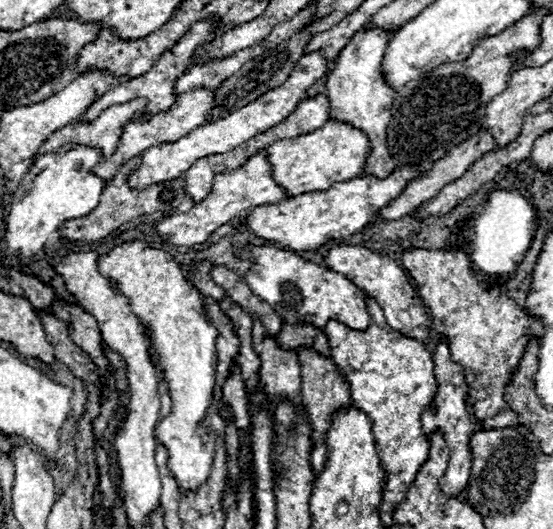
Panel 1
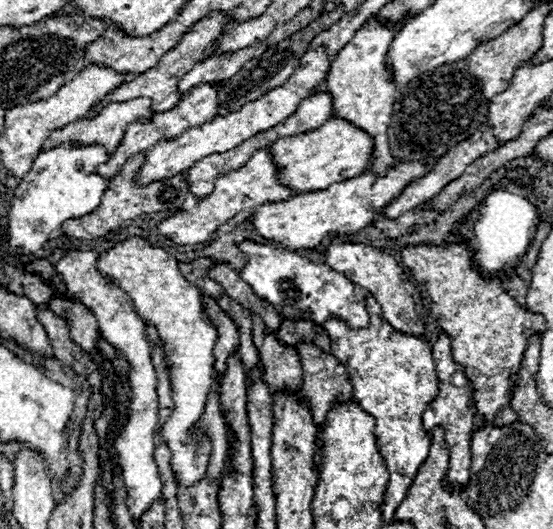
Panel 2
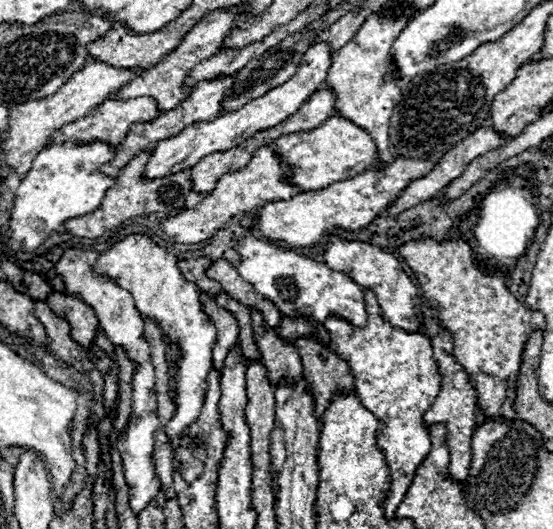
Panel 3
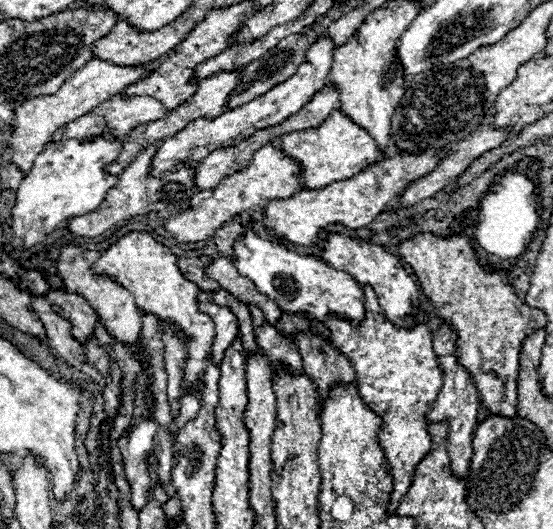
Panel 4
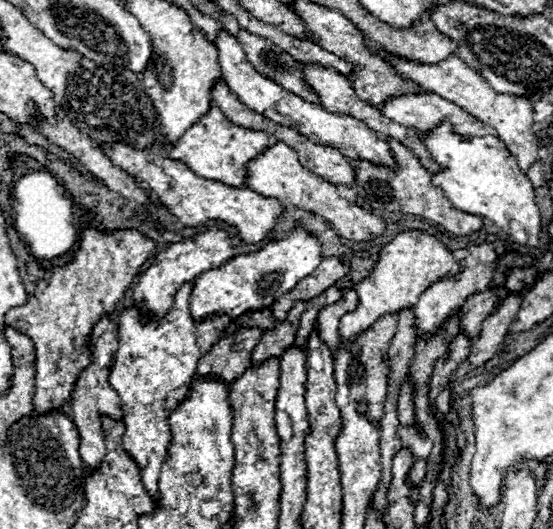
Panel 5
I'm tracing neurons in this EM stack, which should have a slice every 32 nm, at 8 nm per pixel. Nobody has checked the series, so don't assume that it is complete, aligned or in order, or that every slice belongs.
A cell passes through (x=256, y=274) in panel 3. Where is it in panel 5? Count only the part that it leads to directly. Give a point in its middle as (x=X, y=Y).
(x=254, y=280)

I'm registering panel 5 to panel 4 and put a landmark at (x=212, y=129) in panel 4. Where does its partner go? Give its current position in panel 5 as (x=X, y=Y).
(x=340, y=129)

